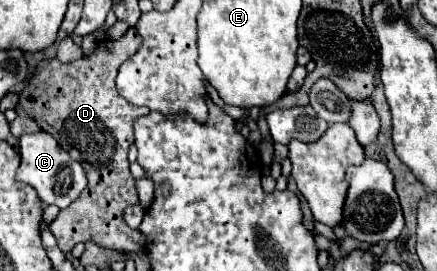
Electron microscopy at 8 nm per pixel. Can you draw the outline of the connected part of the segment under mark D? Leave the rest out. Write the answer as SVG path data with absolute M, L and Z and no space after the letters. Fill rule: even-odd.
M130 28L118 40L98 40L94 52L86 58L62 64L60 60L42 60L28 80L28 86L20 92L16 112L30 116L44 132L50 132L74 160L78 160L86 172L88 186L82 196L60 210L58 218L50 224L58 248L68 254L78 242L96 242L102 248L138 252L144 246L144 236L132 230L124 222L124 208L138 204L138 192L134 178L128 170L128 148L134 142L132 124L136 118L148 114L144 106L126 102L116 90L116 74L120 64L140 48L142 38L136 28Z

